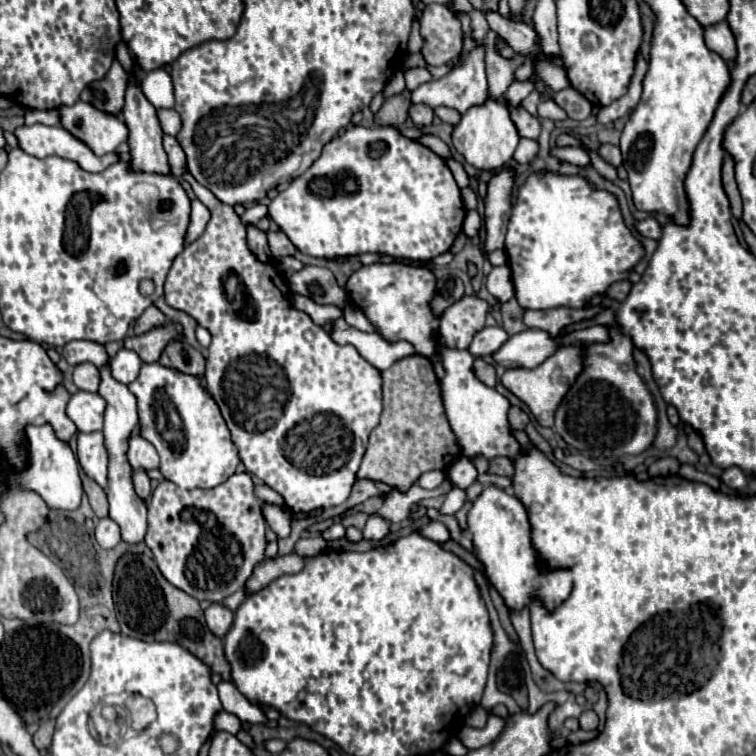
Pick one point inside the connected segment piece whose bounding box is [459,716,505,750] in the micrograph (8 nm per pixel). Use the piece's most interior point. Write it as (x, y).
(472, 738)

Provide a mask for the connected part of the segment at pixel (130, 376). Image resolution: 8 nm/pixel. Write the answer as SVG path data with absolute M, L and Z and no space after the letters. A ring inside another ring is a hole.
M121 348L115 358L111 358L111 364L109 364L109 370L111 370L111 376L121 382L121 384L131 384L137 376L139 376L139 370L141 370L141 358L133 352L133 350L127 350L127 348Z

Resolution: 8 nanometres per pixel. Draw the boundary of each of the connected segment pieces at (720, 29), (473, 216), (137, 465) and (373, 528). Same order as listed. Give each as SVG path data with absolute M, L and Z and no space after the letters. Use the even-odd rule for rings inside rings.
M719 22L713 26L705 28L705 42L707 46L717 52L723 60L735 60L737 58L737 44L735 44L735 36L729 28L727 22Z
M469 210L467 216L465 216L465 220L463 220L463 232L467 236L477 236L479 230L481 230L481 216L479 216L479 212Z
M133 436L129 444L129 460L135 470L153 470L159 468L159 454L151 442L147 442L143 436Z
M375 514L367 520L367 526L363 528L363 538L365 538L365 540L381 542L387 534L389 534L389 524L387 524L387 520L383 520L383 518L375 516Z

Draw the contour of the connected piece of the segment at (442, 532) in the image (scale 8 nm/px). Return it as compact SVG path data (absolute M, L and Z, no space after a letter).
M431 522L425 528L421 528L421 532L423 532L423 536L427 536L429 540L433 540L437 544L443 544L443 542L451 540L449 530L447 530L447 526L443 522Z

